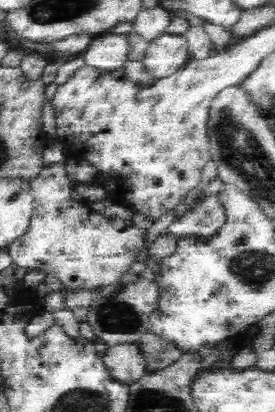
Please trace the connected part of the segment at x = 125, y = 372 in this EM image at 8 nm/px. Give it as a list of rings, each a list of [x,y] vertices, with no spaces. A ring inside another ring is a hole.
[[[129,342],[109,346],[106,354],[102,357],[102,362],[109,377],[125,385],[129,385],[132,380],[139,379],[147,373],[144,359],[139,353],[138,347]]]

